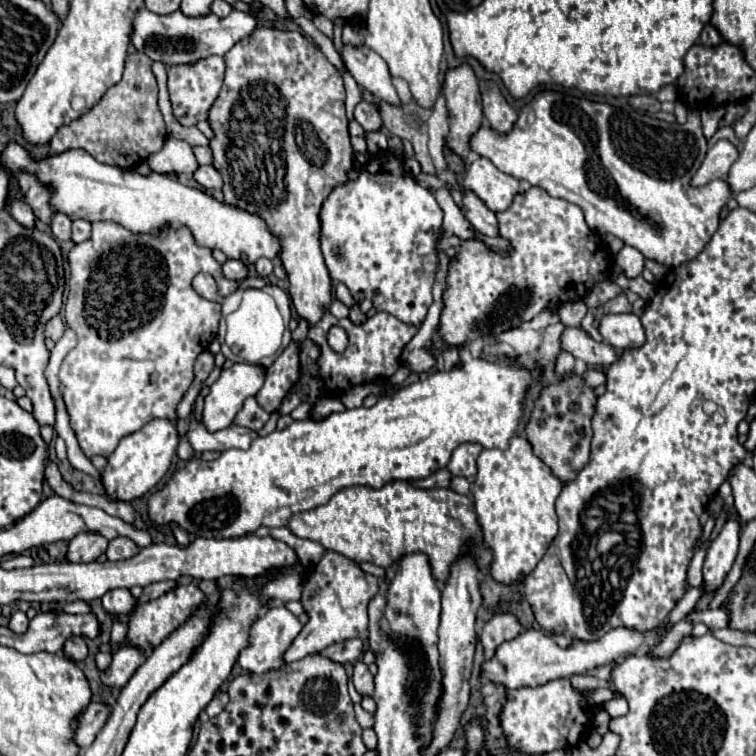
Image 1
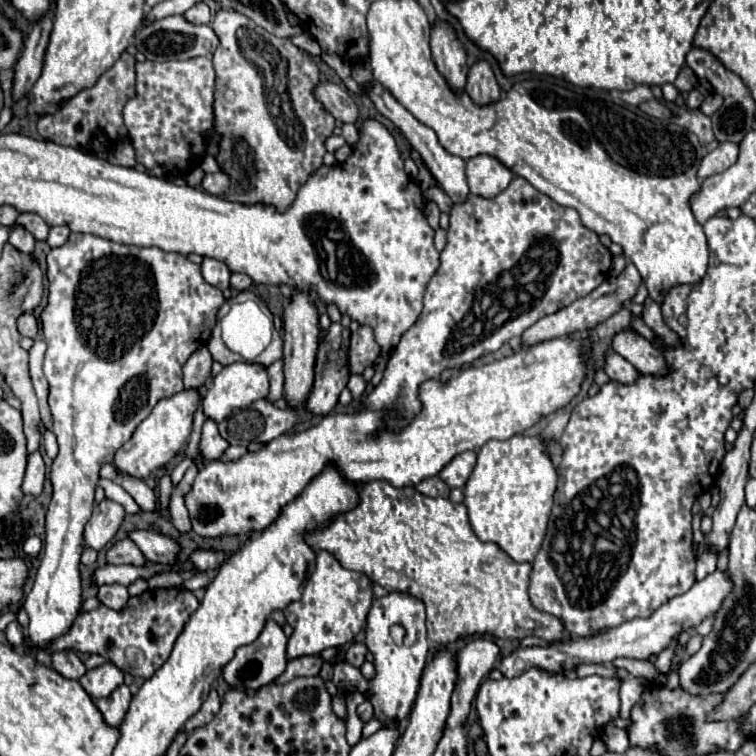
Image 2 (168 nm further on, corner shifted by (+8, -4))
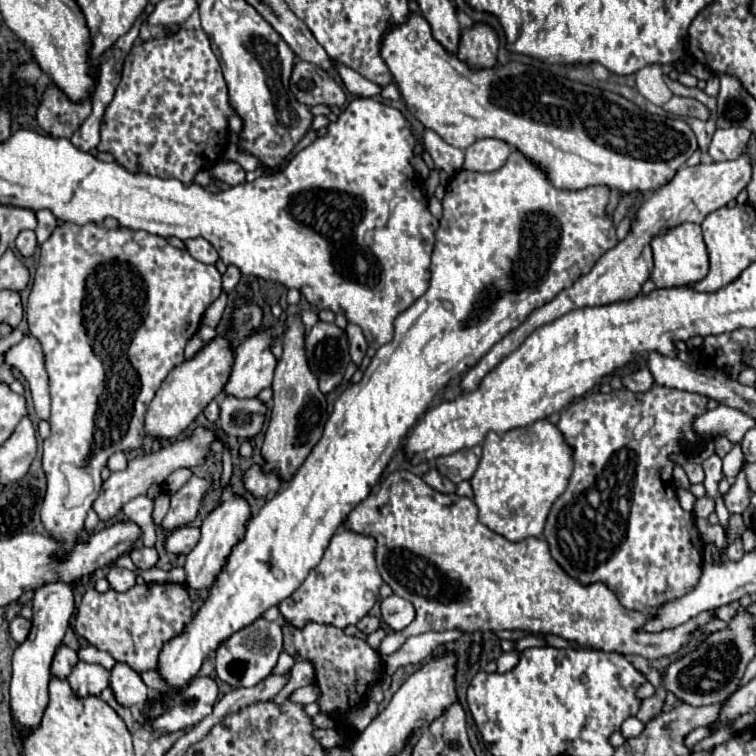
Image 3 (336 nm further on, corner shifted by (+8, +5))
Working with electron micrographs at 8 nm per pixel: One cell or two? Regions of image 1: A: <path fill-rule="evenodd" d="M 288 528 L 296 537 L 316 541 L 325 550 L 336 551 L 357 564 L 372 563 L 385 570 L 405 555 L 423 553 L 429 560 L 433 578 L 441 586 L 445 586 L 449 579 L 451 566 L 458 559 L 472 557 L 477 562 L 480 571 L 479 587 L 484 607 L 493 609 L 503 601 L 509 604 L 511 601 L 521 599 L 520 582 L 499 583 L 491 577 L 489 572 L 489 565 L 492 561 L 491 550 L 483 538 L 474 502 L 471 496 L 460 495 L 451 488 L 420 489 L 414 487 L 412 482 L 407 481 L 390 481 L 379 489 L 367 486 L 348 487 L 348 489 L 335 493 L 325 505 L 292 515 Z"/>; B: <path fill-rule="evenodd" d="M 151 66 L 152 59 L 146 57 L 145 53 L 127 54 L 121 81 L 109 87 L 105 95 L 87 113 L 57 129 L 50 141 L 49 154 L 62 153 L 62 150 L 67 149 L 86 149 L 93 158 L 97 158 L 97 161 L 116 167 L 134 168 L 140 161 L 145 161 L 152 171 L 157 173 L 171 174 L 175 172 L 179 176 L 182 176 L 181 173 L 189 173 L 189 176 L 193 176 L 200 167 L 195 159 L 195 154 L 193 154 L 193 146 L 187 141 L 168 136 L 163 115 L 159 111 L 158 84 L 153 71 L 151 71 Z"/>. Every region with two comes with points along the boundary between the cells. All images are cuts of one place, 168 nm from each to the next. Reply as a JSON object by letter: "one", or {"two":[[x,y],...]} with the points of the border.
{"A":"one","B":{"two":[[168,136],[164,140],[162,147],[149,154],[144,160]]}}

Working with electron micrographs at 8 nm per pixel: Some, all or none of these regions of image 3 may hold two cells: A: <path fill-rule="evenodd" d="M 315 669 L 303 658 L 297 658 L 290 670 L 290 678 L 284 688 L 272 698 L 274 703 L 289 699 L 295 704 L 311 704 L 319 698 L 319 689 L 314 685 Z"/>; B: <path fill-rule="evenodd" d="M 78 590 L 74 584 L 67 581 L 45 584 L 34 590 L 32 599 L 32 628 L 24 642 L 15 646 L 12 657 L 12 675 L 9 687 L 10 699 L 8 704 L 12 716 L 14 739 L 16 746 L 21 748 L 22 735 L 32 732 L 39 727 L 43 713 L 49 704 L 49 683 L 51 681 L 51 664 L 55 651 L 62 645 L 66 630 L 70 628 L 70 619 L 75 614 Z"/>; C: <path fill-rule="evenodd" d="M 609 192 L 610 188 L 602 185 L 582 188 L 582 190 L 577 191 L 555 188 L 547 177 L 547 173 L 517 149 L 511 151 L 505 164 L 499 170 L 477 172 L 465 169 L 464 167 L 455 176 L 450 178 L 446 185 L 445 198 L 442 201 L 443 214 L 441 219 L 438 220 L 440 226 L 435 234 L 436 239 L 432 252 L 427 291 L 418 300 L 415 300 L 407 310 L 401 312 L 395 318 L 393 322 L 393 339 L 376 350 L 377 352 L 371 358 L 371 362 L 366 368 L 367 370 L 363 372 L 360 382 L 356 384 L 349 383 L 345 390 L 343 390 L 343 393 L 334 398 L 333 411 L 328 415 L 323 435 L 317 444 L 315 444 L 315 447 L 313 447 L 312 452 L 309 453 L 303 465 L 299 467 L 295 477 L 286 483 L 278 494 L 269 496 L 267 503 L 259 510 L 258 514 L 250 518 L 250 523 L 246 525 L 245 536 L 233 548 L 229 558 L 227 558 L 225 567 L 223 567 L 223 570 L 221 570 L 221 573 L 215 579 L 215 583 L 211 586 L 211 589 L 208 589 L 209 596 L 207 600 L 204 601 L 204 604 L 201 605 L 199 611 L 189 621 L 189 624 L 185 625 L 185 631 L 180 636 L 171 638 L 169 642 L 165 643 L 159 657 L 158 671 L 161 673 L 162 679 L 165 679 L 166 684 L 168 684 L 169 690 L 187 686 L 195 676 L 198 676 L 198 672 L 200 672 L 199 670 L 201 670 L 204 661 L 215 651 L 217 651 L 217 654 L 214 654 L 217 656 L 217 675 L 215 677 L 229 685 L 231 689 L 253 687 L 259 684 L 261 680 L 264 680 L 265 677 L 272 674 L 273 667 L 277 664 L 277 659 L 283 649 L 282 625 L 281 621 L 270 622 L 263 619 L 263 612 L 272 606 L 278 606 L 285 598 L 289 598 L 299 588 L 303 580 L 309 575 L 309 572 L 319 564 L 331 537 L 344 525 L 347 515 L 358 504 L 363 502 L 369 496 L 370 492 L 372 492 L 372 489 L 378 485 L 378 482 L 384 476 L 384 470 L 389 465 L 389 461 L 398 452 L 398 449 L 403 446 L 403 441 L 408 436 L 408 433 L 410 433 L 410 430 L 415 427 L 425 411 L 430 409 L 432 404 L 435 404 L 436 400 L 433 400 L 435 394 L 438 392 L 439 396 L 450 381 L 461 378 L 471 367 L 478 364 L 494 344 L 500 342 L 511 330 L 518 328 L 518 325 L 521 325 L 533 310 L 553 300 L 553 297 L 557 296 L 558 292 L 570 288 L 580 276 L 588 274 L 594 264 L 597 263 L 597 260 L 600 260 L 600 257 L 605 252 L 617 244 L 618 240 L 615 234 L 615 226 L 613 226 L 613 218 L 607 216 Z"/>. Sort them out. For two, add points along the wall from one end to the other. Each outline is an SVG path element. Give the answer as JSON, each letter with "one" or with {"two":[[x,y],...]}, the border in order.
{"A":{"two":[[313,684],[310,683],[297,687],[287,697]]},"B":"one","C":{"two":[[261,617],[257,617],[252,622],[234,631],[216,648],[217,650]]}}

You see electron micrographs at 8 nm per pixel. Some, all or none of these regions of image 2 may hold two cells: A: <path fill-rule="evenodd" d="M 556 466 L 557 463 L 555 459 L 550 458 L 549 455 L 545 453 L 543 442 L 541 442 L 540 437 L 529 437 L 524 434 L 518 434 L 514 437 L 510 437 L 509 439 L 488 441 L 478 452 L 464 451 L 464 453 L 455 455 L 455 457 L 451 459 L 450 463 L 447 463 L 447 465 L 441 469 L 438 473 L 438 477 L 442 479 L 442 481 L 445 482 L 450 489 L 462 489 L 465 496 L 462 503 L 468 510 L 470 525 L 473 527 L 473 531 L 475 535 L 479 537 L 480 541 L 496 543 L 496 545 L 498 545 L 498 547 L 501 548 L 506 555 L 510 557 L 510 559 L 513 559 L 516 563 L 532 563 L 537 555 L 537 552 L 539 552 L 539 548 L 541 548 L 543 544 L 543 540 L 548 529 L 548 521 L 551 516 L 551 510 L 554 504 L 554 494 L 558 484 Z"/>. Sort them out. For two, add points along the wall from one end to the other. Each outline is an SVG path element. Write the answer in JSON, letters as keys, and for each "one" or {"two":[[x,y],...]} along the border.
{"A":{"two":[[476,452],[473,468],[462,488]]}}

